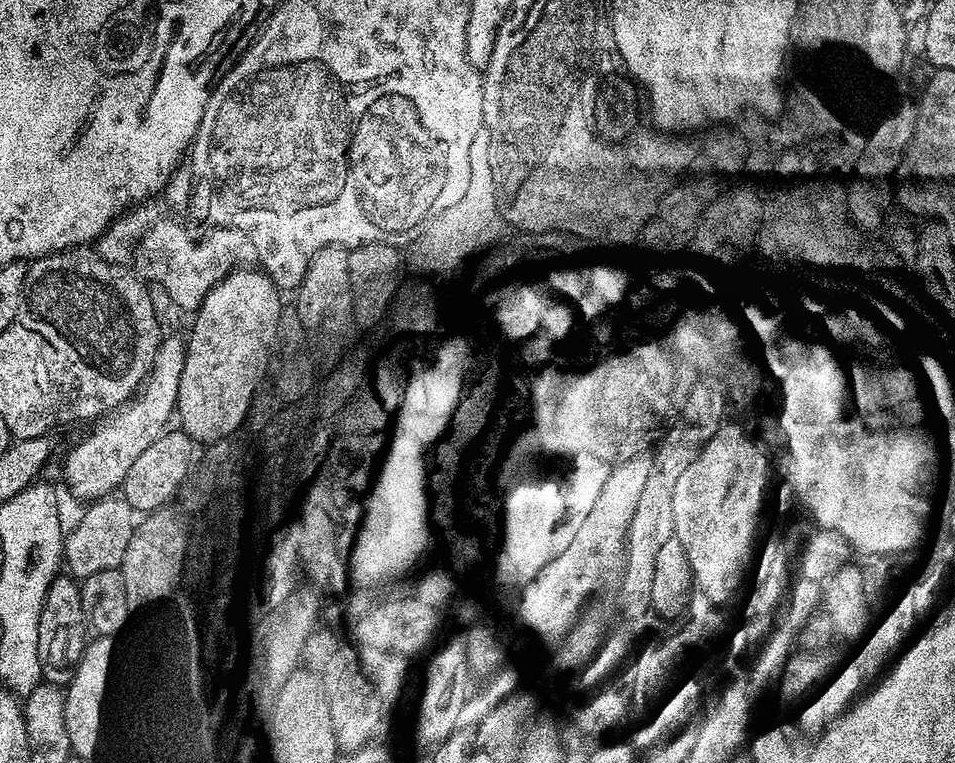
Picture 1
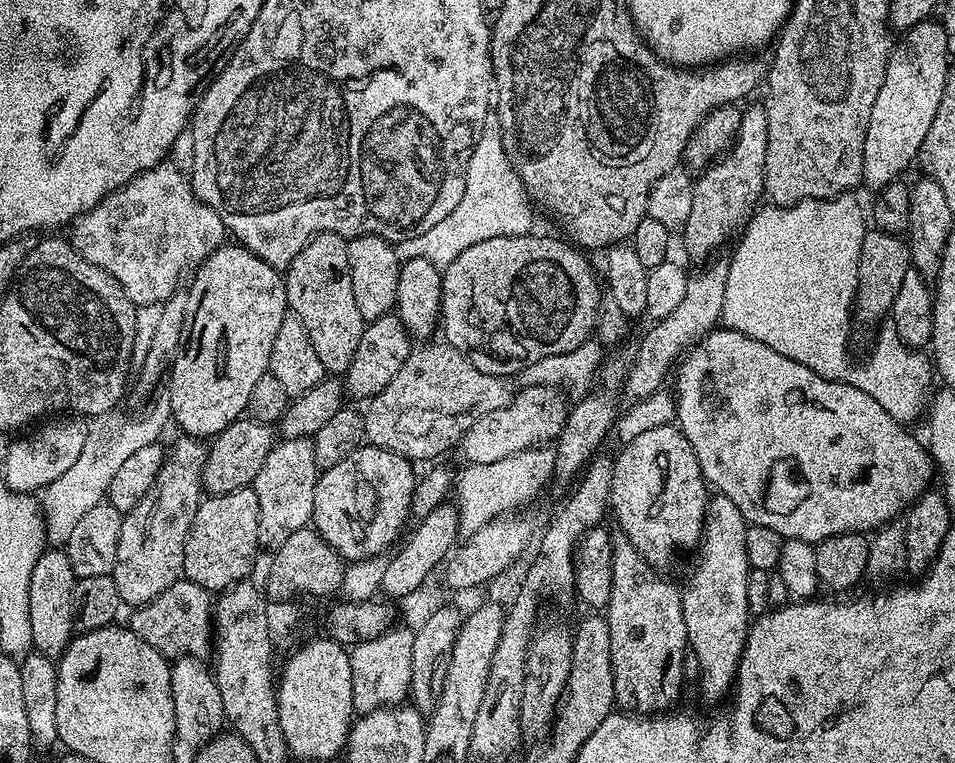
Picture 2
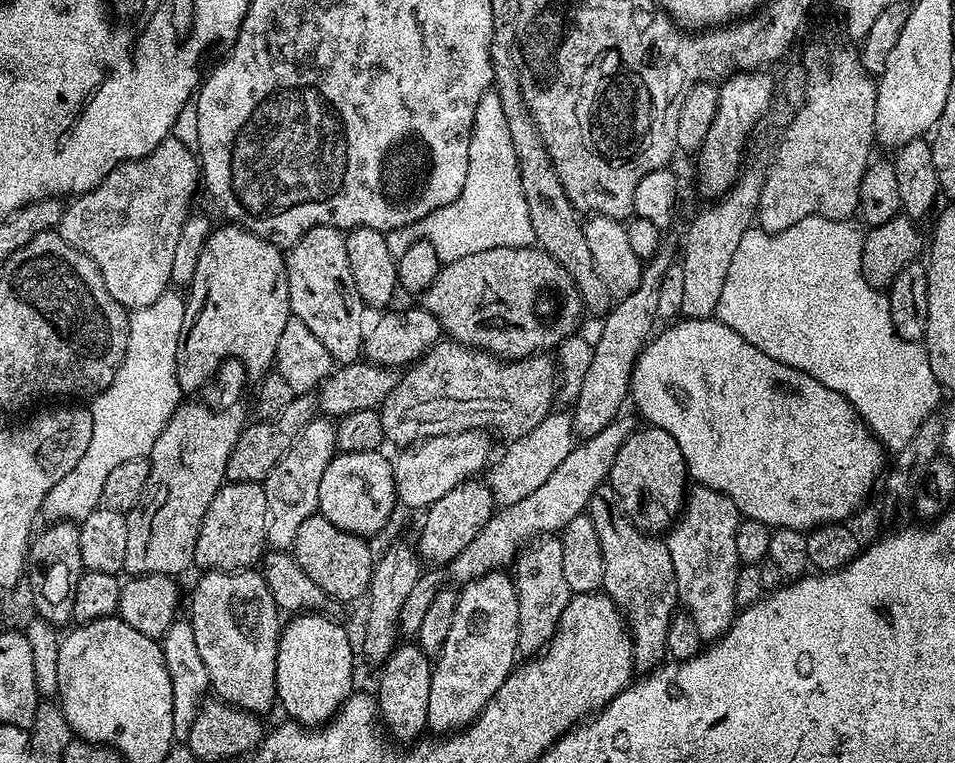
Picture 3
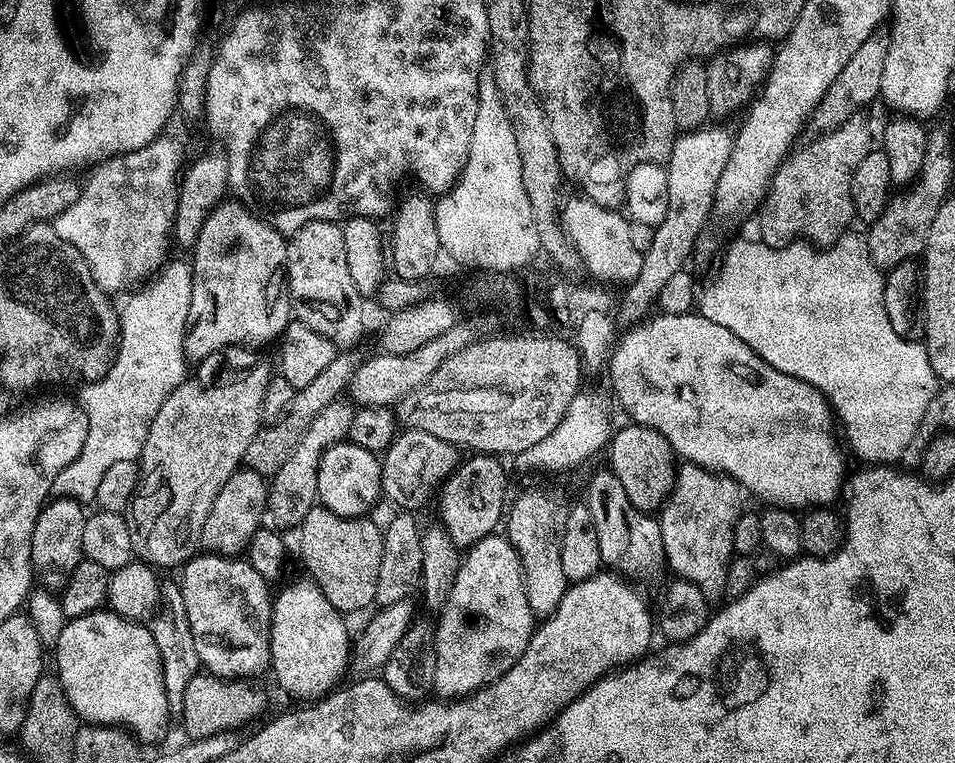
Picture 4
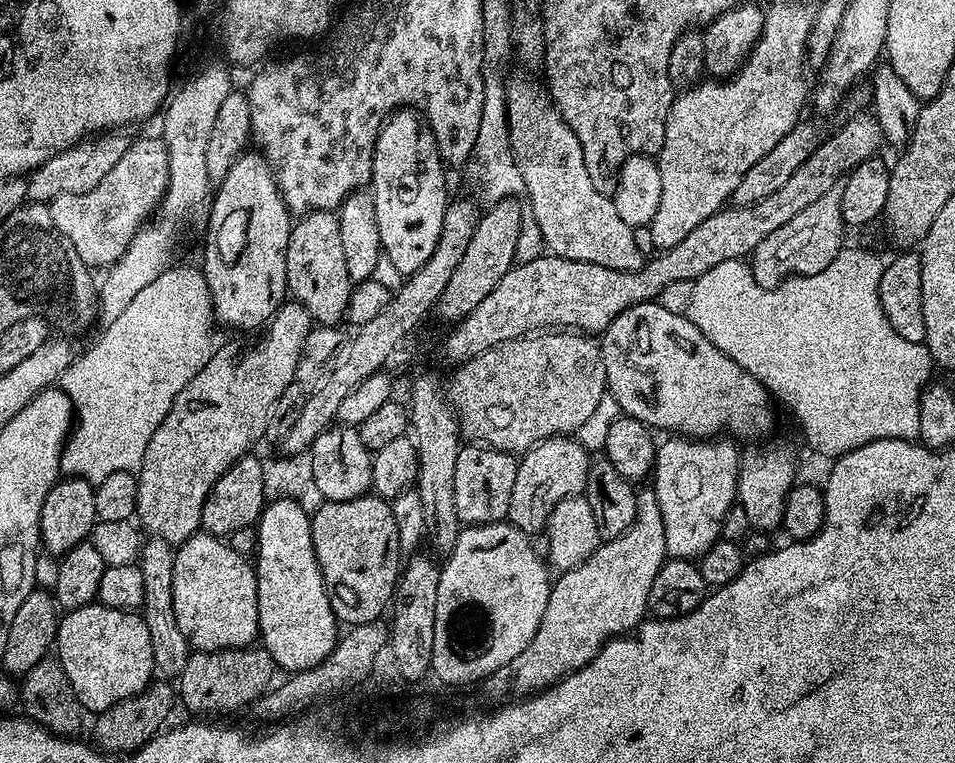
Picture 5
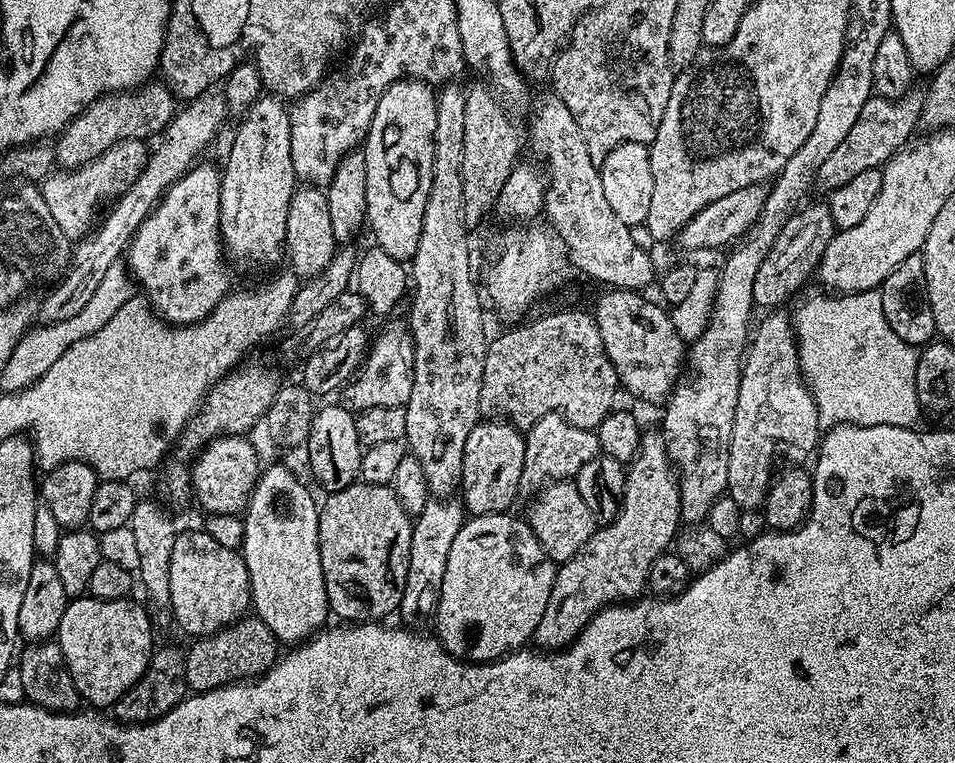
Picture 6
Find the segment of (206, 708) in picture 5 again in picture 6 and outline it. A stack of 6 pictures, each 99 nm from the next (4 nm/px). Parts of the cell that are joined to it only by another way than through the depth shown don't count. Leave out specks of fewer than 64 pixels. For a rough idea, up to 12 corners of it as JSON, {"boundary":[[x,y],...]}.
{"boundary":[[245,615],[184,652],[193,693],[263,676],[276,635]]}

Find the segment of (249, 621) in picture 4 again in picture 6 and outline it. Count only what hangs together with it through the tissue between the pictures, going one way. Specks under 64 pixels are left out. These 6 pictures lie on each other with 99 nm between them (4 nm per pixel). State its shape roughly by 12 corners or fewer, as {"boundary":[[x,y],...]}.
{"boundary":[[206,531],[170,550],[170,616],[192,638],[252,602],[243,555]]}

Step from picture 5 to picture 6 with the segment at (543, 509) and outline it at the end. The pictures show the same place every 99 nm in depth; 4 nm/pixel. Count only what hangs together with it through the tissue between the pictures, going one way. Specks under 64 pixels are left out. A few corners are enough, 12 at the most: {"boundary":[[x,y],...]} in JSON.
{"boundary":[[556,412],[524,436],[520,491],[571,481],[601,455],[593,429]]}

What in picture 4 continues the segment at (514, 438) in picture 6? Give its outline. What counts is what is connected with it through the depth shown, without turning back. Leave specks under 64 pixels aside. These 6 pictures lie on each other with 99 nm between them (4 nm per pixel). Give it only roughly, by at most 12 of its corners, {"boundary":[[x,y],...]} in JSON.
{"boundary":[[491,454],[457,465],[438,492],[457,548],[493,535],[508,476]]}

